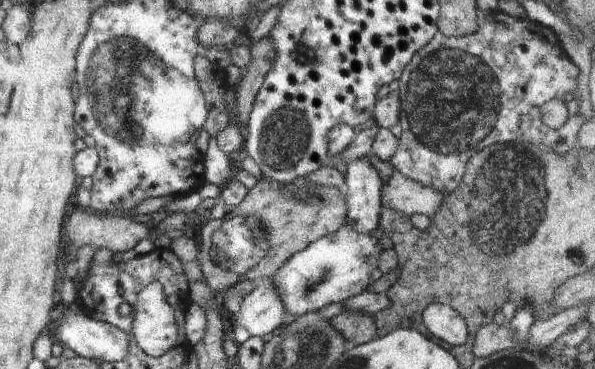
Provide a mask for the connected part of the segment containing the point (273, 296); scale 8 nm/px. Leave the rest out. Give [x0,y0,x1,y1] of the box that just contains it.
[236,279,289,339]

